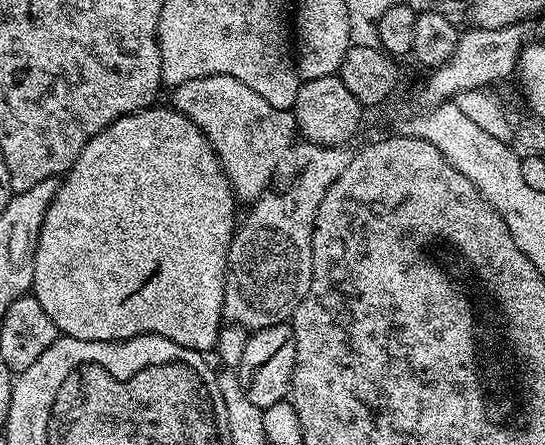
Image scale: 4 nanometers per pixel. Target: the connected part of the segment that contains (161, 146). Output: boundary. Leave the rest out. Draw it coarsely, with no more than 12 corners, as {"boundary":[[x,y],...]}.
{"boundary":[[172,106],[107,126],[31,295],[80,340],[209,354],[239,201]]}

